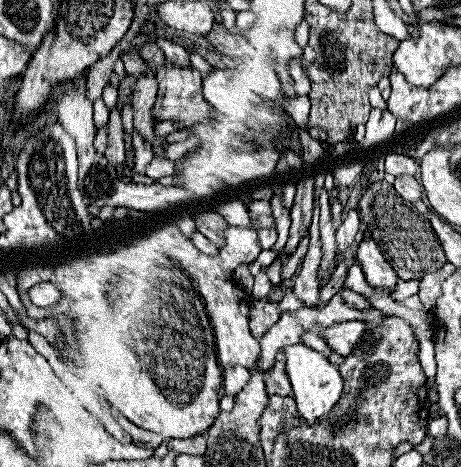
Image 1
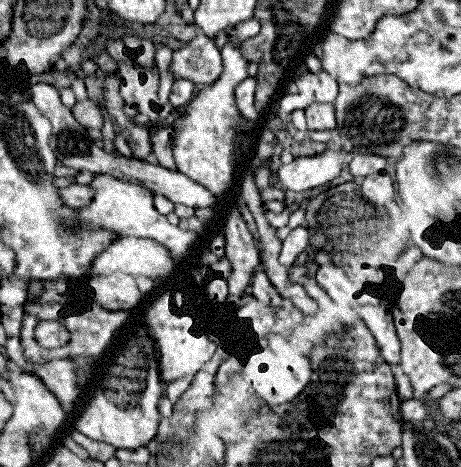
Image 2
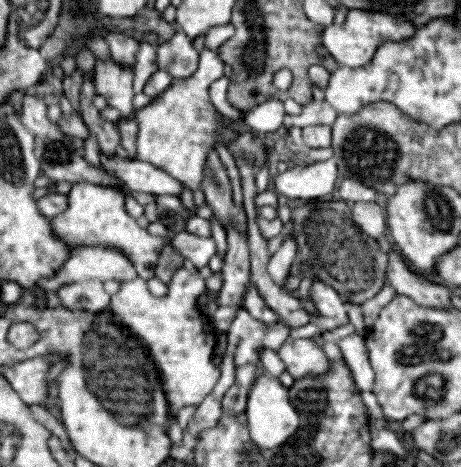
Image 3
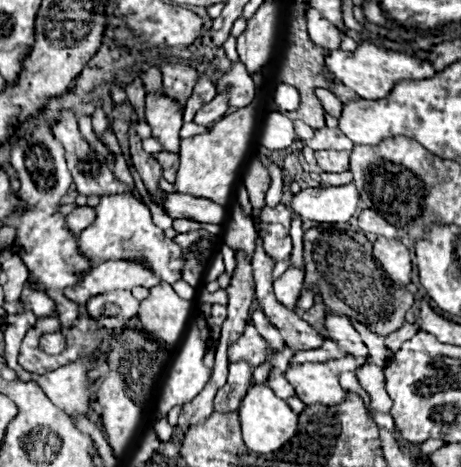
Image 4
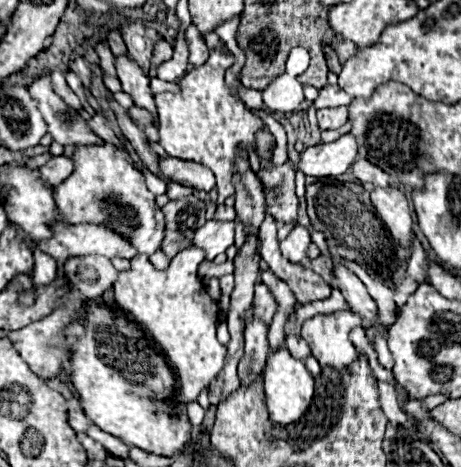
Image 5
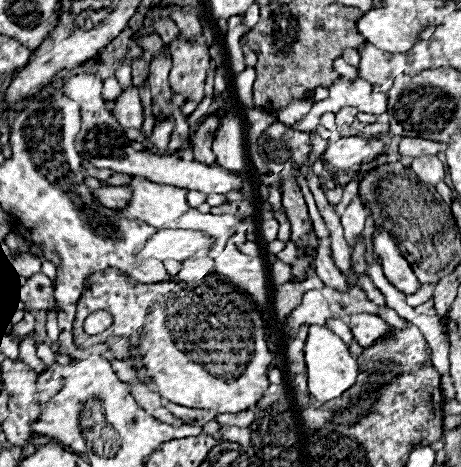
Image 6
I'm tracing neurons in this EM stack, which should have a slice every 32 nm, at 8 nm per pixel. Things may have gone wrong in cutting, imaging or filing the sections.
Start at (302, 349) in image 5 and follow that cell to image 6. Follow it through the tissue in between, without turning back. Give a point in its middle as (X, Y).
(338, 325)

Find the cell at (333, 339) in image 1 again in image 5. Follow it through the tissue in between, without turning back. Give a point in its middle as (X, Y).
(327, 338)

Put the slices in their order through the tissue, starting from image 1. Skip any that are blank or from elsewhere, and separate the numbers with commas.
1, 6, 2, 3, 4, 5

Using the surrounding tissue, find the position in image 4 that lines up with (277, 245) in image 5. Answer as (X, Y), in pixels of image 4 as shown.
(270, 288)

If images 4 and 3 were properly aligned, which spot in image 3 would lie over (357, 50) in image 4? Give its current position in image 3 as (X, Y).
(345, 20)

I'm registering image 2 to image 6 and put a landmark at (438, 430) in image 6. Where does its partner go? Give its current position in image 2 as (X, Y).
(397, 435)

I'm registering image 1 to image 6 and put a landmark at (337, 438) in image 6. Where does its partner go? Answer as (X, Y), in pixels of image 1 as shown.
(329, 454)

